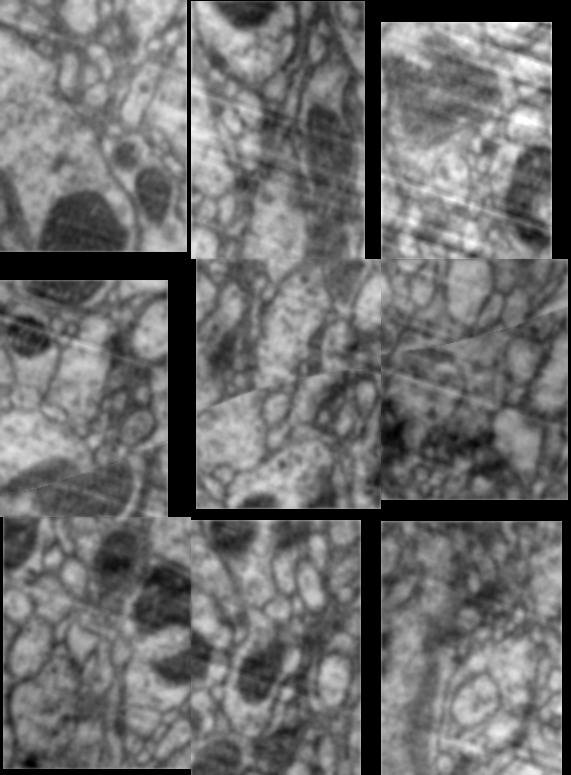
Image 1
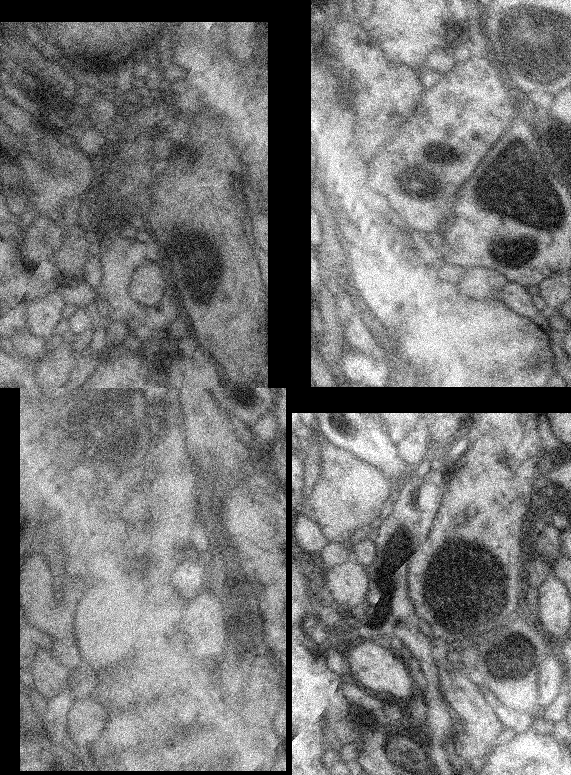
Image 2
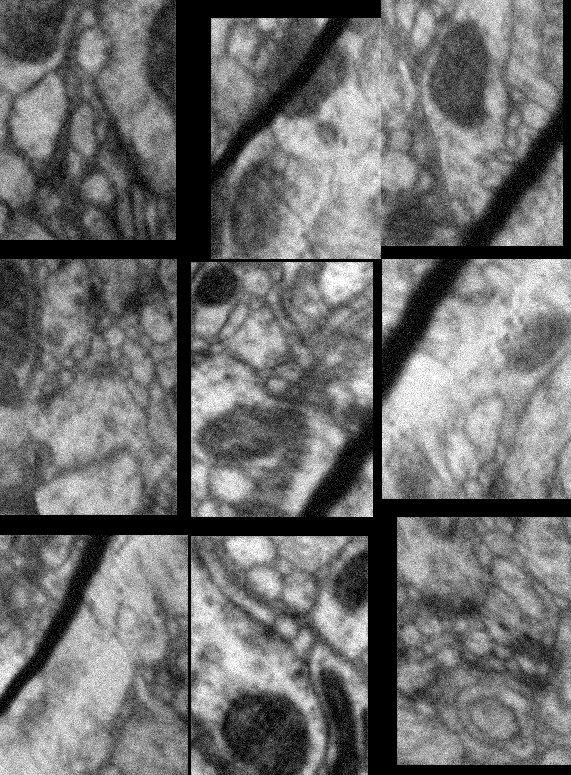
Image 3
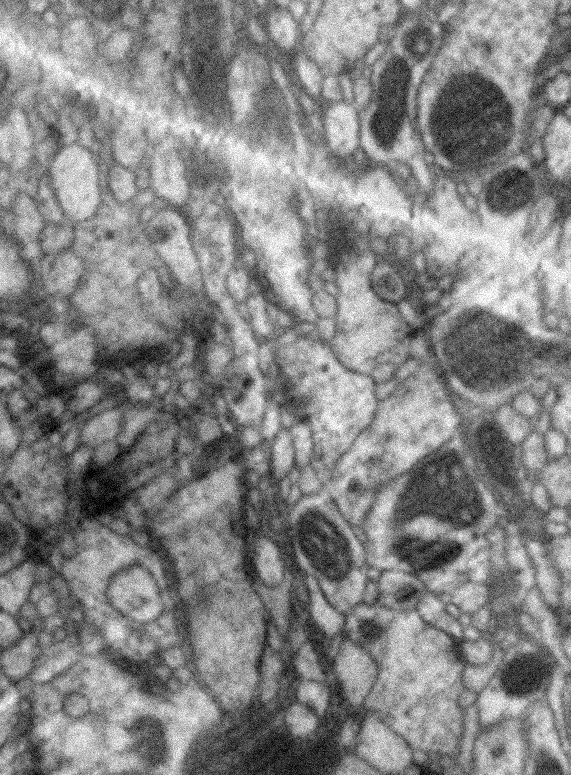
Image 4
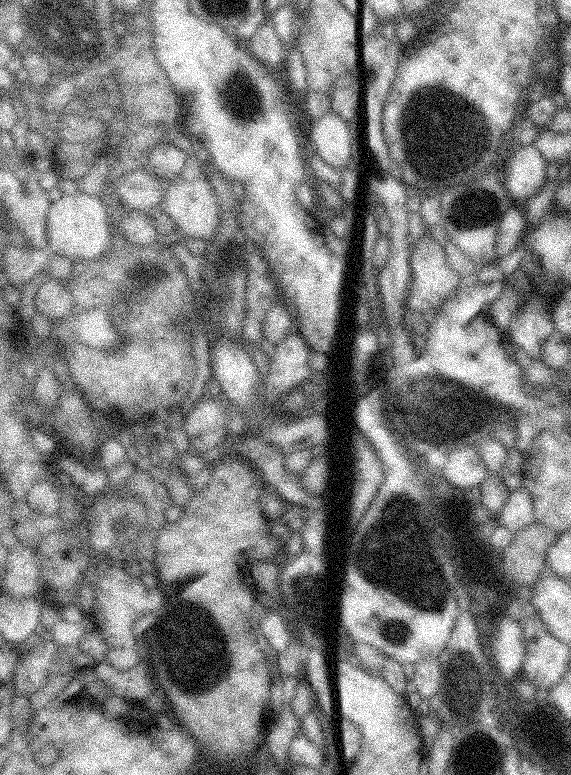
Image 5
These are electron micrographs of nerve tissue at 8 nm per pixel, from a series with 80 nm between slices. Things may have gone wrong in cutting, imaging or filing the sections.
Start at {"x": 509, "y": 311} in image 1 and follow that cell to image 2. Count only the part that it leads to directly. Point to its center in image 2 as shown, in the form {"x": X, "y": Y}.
{"x": 50, "y": 678}

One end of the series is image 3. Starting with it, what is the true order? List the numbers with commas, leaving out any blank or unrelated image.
3, 5, 2, 4, 1

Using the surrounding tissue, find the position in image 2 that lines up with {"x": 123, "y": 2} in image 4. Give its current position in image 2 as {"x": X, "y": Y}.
{"x": 128, "y": 445}

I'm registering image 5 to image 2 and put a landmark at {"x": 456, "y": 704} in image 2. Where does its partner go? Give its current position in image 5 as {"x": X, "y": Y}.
{"x": 412, "y": 257}

